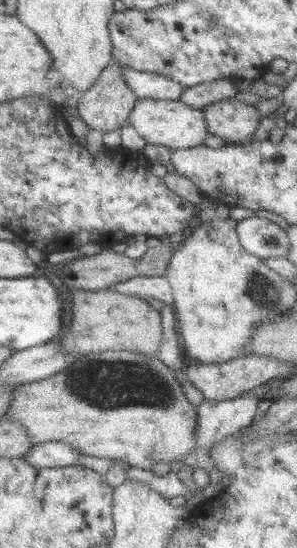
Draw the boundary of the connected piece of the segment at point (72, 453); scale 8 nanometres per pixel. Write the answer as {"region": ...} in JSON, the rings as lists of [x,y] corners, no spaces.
{"region":[[[47,442],[34,445],[24,456],[28,464],[36,468],[65,467],[80,464],[81,454],[77,448],[65,442]]]}

